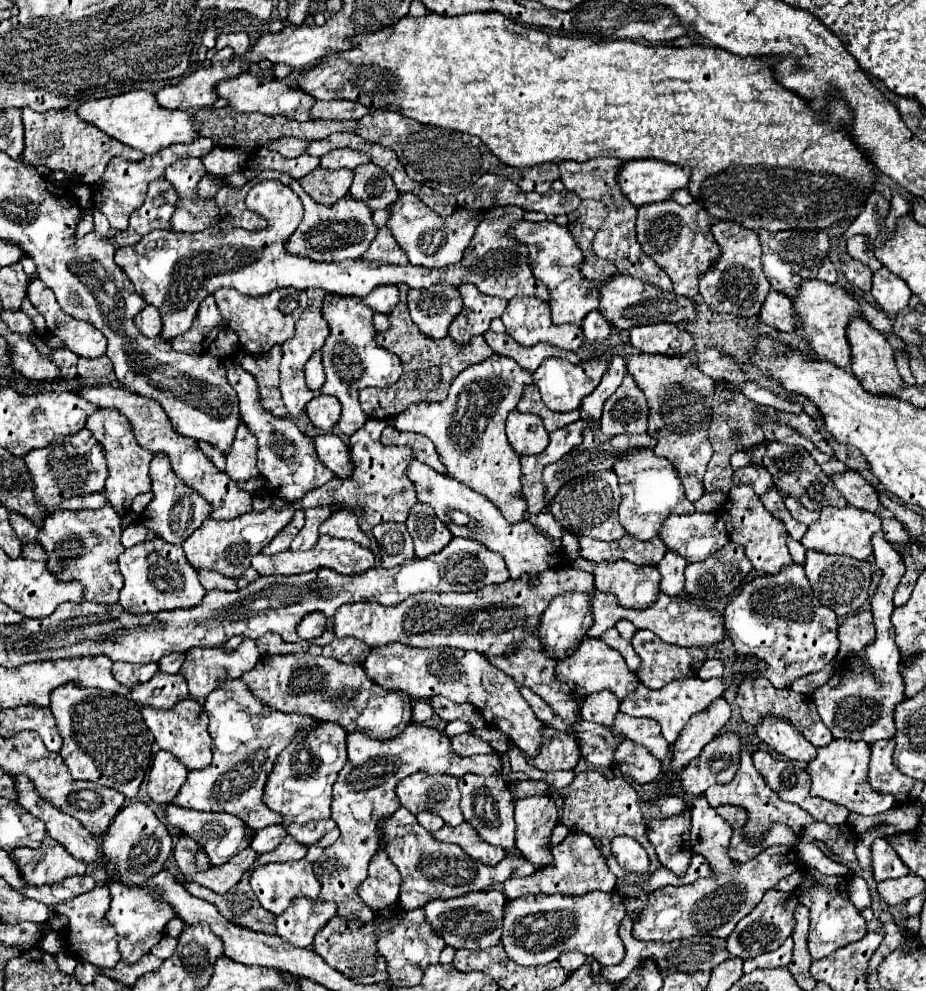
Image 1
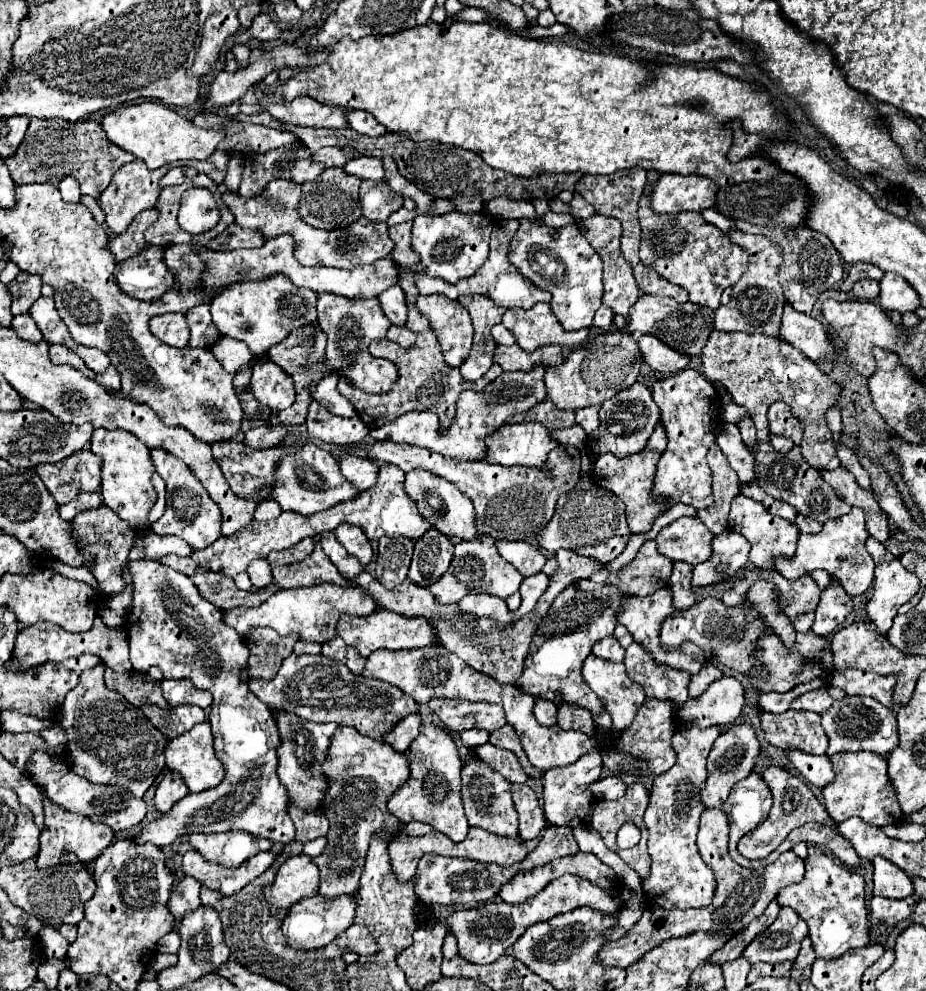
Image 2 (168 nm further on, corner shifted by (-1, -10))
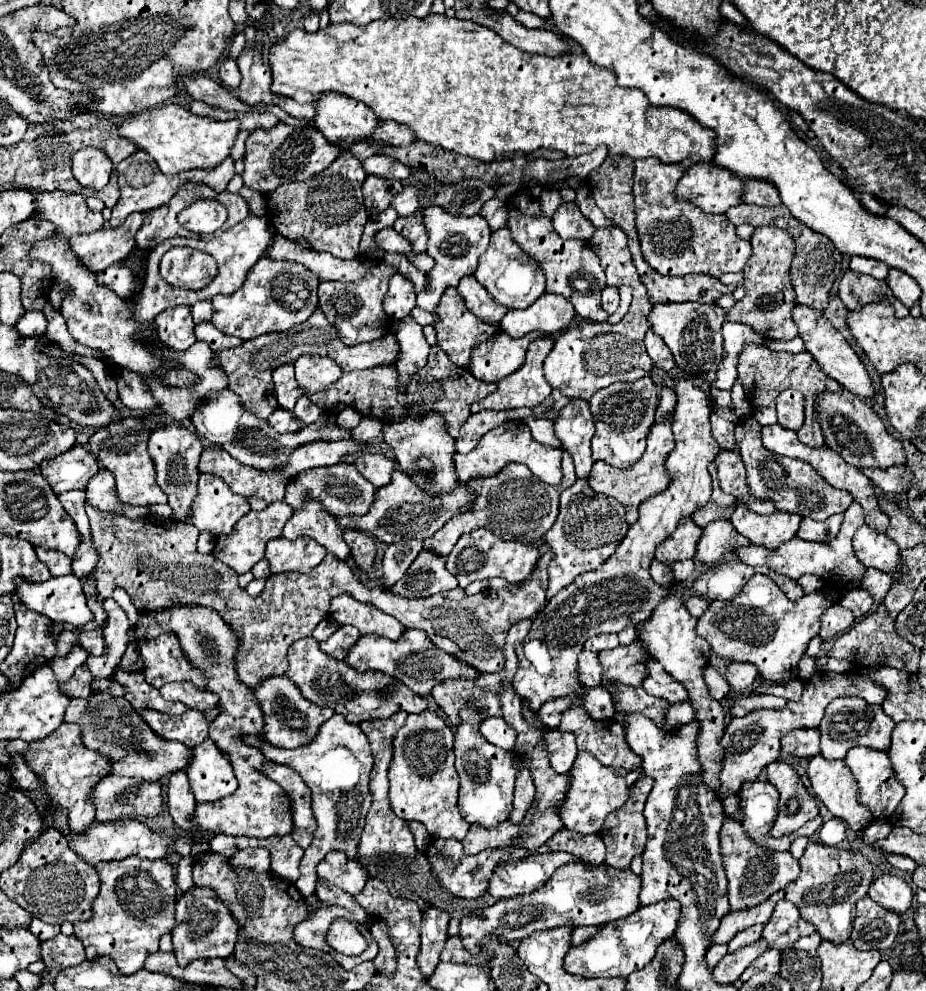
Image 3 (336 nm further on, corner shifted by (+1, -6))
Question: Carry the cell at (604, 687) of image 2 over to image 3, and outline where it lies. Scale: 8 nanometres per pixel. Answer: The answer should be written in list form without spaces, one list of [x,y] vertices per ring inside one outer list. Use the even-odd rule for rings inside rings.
[[[640,639],[632,641],[630,645],[618,645],[610,651],[600,651],[600,661],[604,669],[604,687],[610,683],[624,683],[624,685],[642,685],[648,677],[646,663],[650,653],[646,651]]]

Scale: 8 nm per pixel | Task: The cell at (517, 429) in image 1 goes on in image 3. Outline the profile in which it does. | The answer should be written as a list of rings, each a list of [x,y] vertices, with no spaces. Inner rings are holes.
[[[508,421],[508,423],[492,429],[490,433],[486,433],[482,437],[482,441],[478,443],[478,447],[474,451],[470,451],[468,455],[456,453],[454,465],[456,465],[456,475],[462,483],[468,479],[474,479],[474,477],[492,477],[494,473],[500,473],[508,463],[522,463],[544,483],[556,485],[562,479],[560,459],[562,459],[562,449],[554,449],[554,447],[536,443],[530,435],[530,429],[522,421]]]

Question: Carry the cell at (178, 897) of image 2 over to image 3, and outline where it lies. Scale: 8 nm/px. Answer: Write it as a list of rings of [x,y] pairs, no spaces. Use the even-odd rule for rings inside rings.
[[[182,857],[178,867],[176,867],[176,881],[178,881],[178,887],[182,891],[188,891],[190,887],[194,887],[194,881],[192,881],[192,859],[190,857]]]

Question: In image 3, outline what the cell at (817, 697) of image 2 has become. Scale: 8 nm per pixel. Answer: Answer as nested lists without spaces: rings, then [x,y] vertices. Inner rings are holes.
[[[816,671],[810,681],[806,681],[802,699],[800,701],[788,701],[782,709],[754,709],[748,715],[740,719],[732,719],[726,727],[726,733],[720,741],[720,745],[726,749],[726,759],[724,759],[724,769],[720,773],[720,795],[726,793],[736,793],[742,783],[746,781],[756,781],[760,771],[768,767],[772,761],[780,757],[780,741],[786,733],[794,729],[810,729],[818,727],[826,705],[844,695],[856,695],[862,697],[870,705],[882,705],[884,699],[888,697],[888,689],[882,685],[870,681],[870,677],[864,677],[862,673],[832,673],[832,671]]]

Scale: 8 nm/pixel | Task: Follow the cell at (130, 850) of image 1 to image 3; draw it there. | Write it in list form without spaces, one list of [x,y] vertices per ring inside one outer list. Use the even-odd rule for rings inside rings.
[[[130,857],[126,861],[112,861],[106,865],[100,865],[98,869],[102,887],[94,901],[94,917],[86,923],[74,923],[76,937],[84,943],[88,959],[94,959],[98,955],[108,955],[118,965],[118,971],[122,975],[132,975],[144,967],[146,957],[158,951],[158,941],[164,933],[170,933],[176,927],[174,919],[174,903],[176,903],[176,881],[174,881],[174,869],[168,861],[142,861],[140,857]]]

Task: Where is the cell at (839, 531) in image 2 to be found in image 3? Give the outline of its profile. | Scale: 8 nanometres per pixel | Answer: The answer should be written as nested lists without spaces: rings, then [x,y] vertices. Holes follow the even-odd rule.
[[[854,501],[850,509],[844,513],[844,523],[838,537],[832,539],[830,543],[814,543],[814,541],[802,541],[794,537],[792,541],[788,541],[786,545],[780,545],[780,549],[774,549],[774,551],[768,551],[766,547],[748,545],[748,547],[734,549],[734,555],[740,557],[740,561],[746,565],[766,565],[772,571],[786,575],[794,581],[806,573],[812,573],[812,575],[818,575],[824,583],[850,583],[850,581],[858,581],[858,577],[862,577],[862,573],[866,571],[866,567],[856,559],[852,549],[852,537],[862,525],[864,525],[864,513],[858,501]]]

